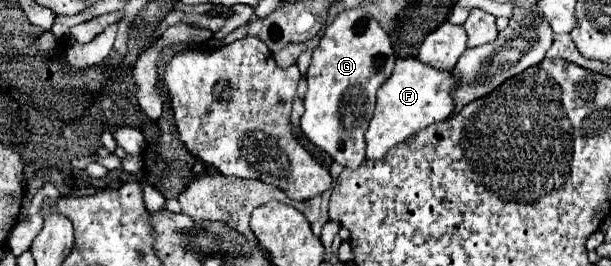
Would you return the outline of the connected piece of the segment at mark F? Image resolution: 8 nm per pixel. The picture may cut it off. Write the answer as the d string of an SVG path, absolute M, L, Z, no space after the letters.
M399 58L391 78L377 92L375 116L367 128L367 158L379 160L389 148L417 134L419 130L447 120L455 110L453 90L459 86L459 78L451 70L439 70L423 64L417 58Z

